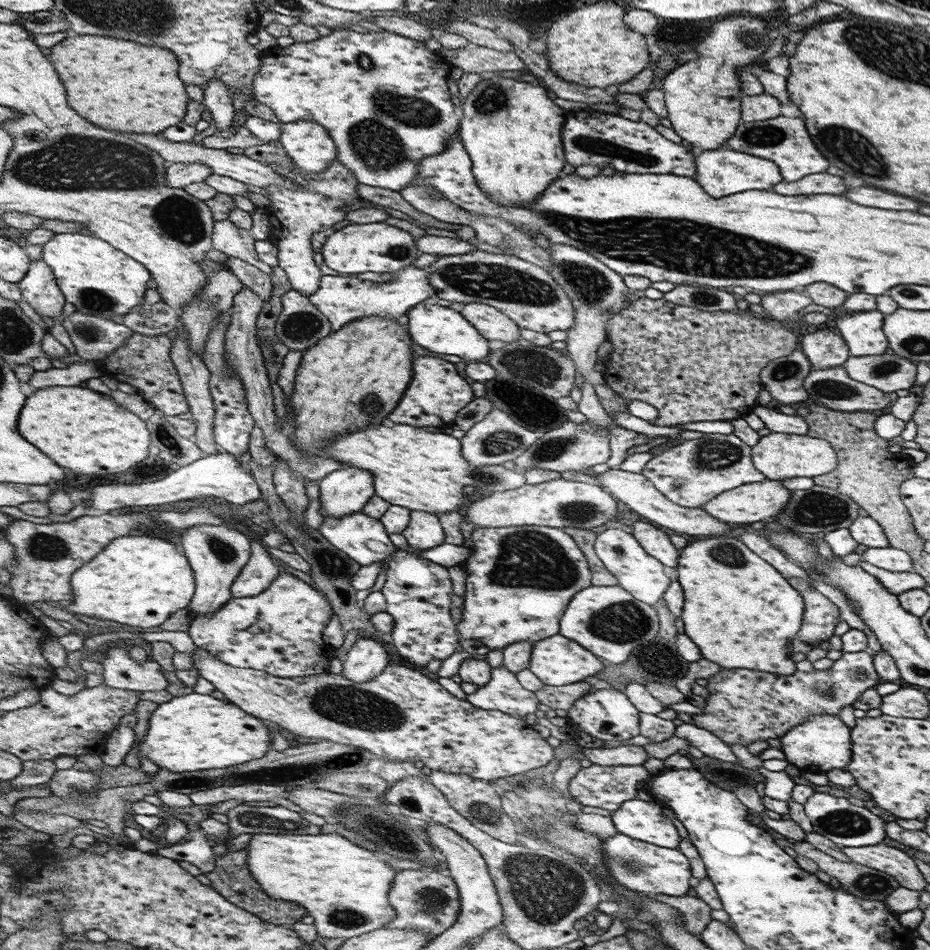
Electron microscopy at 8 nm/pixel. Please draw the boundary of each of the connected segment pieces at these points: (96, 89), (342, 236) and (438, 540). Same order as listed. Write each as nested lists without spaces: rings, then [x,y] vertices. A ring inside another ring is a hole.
[[[73,34],[51,49],[52,62],[70,92],[70,104],[90,122],[120,132],[160,134],[184,120],[188,96],[170,50],[112,36]]]
[[[384,223],[349,224],[337,231],[331,231],[321,248],[326,266],[340,275],[353,275],[361,272],[396,273],[405,266],[413,265],[422,254],[416,238],[406,230]]]
[[[412,511],[408,526],[401,532],[410,547],[422,550],[434,548],[445,542],[446,533],[439,516],[423,511]]]

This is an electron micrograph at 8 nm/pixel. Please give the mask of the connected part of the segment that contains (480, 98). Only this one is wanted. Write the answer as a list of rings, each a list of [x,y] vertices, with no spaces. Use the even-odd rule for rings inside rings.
[[[483,73],[480,82],[462,100],[460,137],[473,162],[472,174],[495,203],[527,207],[562,172],[565,151],[562,132],[566,112],[548,98],[548,93],[546,87],[534,80],[519,81],[498,73]]]

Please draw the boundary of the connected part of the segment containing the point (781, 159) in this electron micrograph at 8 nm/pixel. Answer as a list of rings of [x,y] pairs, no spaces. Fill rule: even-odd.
[[[780,115],[768,120],[741,122],[735,135],[724,144],[724,148],[766,157],[768,160],[773,160],[777,165],[780,164],[779,168],[784,168],[784,170],[779,170],[784,172],[784,180],[800,180],[808,174],[826,172],[826,168],[830,166],[830,162],[818,152],[818,148],[814,146],[812,140],[810,130],[804,128],[802,118]]]

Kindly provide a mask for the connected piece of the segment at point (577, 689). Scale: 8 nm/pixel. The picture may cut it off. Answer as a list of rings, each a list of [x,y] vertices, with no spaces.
[[[587,681],[575,682],[566,686],[544,685],[540,690],[535,692],[537,699],[545,709],[561,708],[568,710],[576,700],[581,699],[593,687]]]

